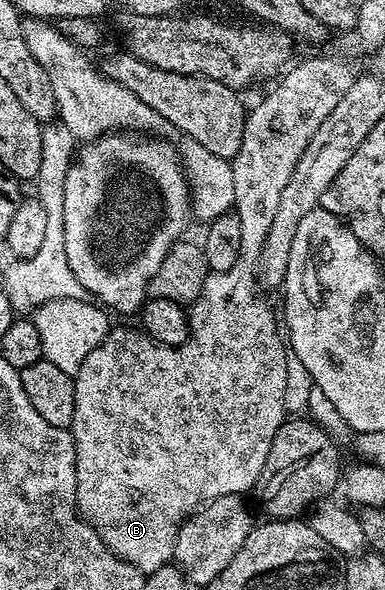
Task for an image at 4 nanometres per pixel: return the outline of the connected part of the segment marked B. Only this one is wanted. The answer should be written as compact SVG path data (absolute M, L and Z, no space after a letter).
M321 55L318 59L309 59L306 63L299 64L298 67L292 67L290 66L280 76L281 84L254 111L252 108L246 114L243 145L239 145L239 153L231 160L235 177L233 211L239 217L240 224L238 260L226 272L210 271L209 276L203 281L203 289L199 297L188 308L189 339L178 347L168 347L155 342L150 335L146 335L144 330L136 326L135 328L114 326L105 336L105 340L95 349L91 349L91 353L87 353L87 361L79 365L79 373L73 376L75 421L71 434L75 445L75 469L77 470L77 514L95 529L95 533L99 533L107 549L114 551L117 558L122 559L124 563L135 565L140 571L146 573L159 569L174 558L173 550L177 544L179 529L194 511L213 499L224 495L244 496L245 491L251 490L252 487L254 490L258 486L263 473L263 465L267 461L267 453L271 449L271 441L275 441L275 433L283 426L287 418L283 393L287 393L287 357L290 352L279 330L278 316L277 319L273 316L268 301L257 292L257 279L253 274L256 273L257 262L261 259L261 246L267 241L270 242L271 220L275 218L279 197L283 194L287 181L291 181L291 173L295 173L295 165L299 165L299 157L303 157L303 149L307 149L311 137L315 137L319 125L323 125L331 109L339 105L343 93L351 89L355 78L355 70L353 71L351 64L340 63L339 60L332 59L329 55Z

